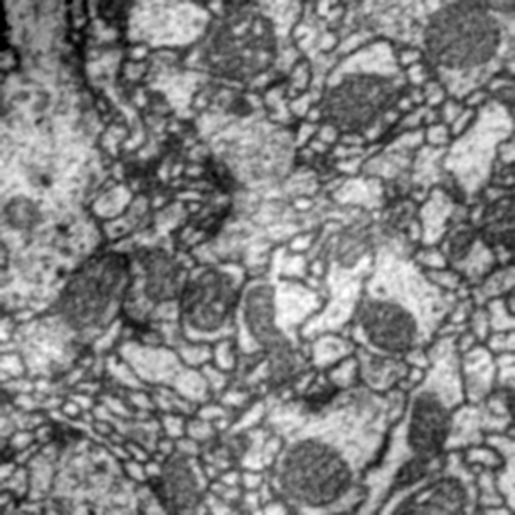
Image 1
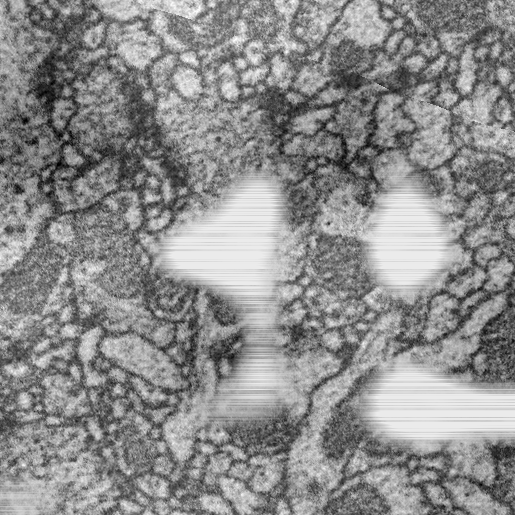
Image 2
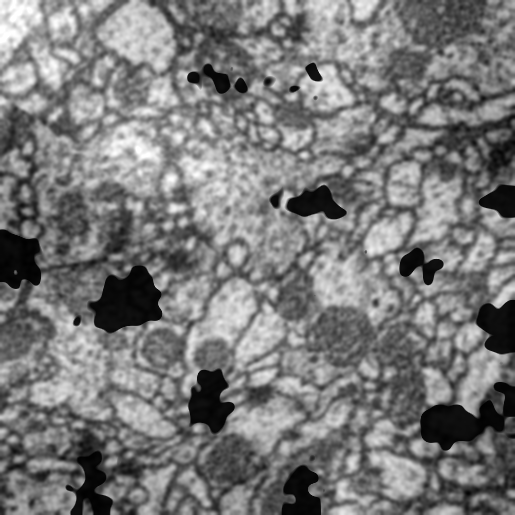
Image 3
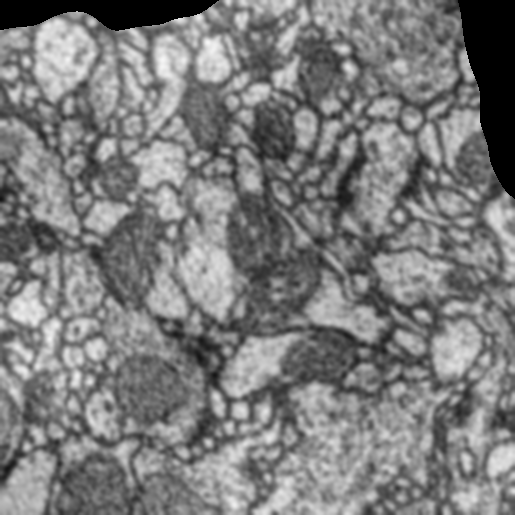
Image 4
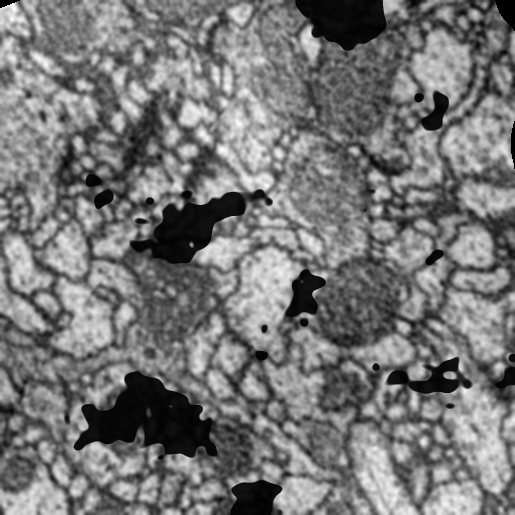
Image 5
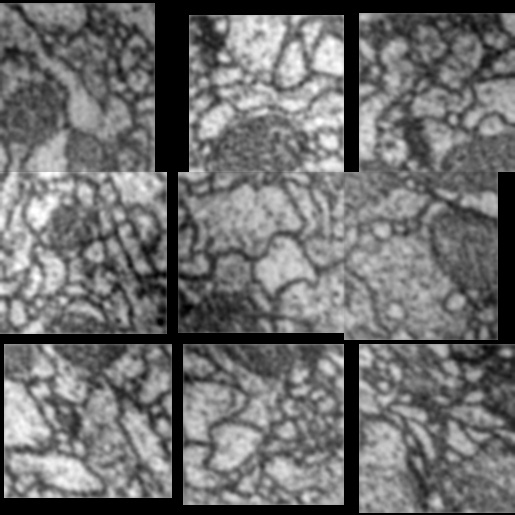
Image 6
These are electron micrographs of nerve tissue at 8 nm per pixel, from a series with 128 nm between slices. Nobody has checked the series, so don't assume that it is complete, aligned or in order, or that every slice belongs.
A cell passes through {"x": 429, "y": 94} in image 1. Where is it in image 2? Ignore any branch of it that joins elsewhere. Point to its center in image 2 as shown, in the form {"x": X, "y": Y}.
{"x": 428, "y": 46}

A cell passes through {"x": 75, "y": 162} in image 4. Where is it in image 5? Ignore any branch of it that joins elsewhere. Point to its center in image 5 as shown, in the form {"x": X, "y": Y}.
{"x": 430, "y": 408}

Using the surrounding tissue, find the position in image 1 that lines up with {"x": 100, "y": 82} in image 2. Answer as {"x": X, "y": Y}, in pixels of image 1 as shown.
{"x": 142, "y": 104}

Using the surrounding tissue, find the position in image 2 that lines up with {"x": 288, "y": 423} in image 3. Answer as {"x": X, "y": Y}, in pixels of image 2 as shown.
{"x": 315, "y": 374}

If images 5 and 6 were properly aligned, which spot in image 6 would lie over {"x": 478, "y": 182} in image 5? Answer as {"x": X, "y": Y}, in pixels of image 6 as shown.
{"x": 410, "y": 62}

